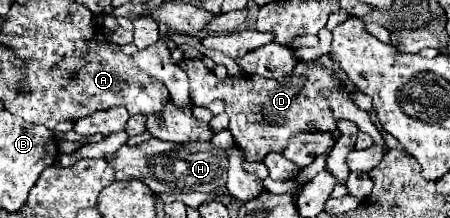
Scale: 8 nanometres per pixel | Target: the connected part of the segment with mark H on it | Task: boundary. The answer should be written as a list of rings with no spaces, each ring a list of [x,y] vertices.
[[[150,139],[140,145],[122,145],[114,159],[108,161],[114,169],[114,179],[140,179],[152,193],[192,193],[192,191],[216,191],[224,187],[224,175],[228,169],[226,151],[214,147],[210,141],[198,143],[170,143],[160,139]]]

